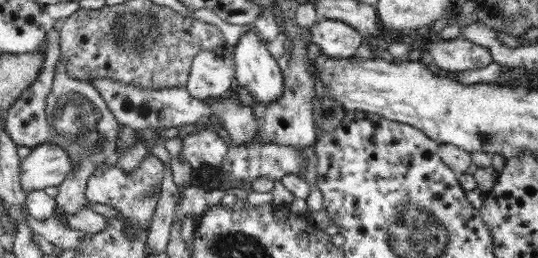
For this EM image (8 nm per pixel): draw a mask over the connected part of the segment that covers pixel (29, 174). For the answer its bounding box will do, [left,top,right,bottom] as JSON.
[20,141,73,192]

